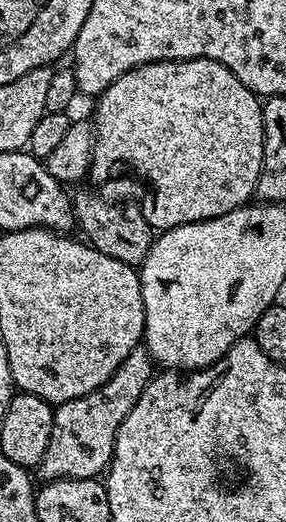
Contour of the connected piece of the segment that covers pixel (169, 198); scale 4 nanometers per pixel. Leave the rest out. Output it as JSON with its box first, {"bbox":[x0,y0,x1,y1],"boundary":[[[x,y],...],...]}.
{"bbox":[90,59,263,232],"boundary":[[[212,59],[146,63],[117,77],[96,103],[90,182],[99,189],[111,186],[112,196],[128,195],[156,232],[233,213],[254,196],[263,156],[263,105],[225,65]]]}

